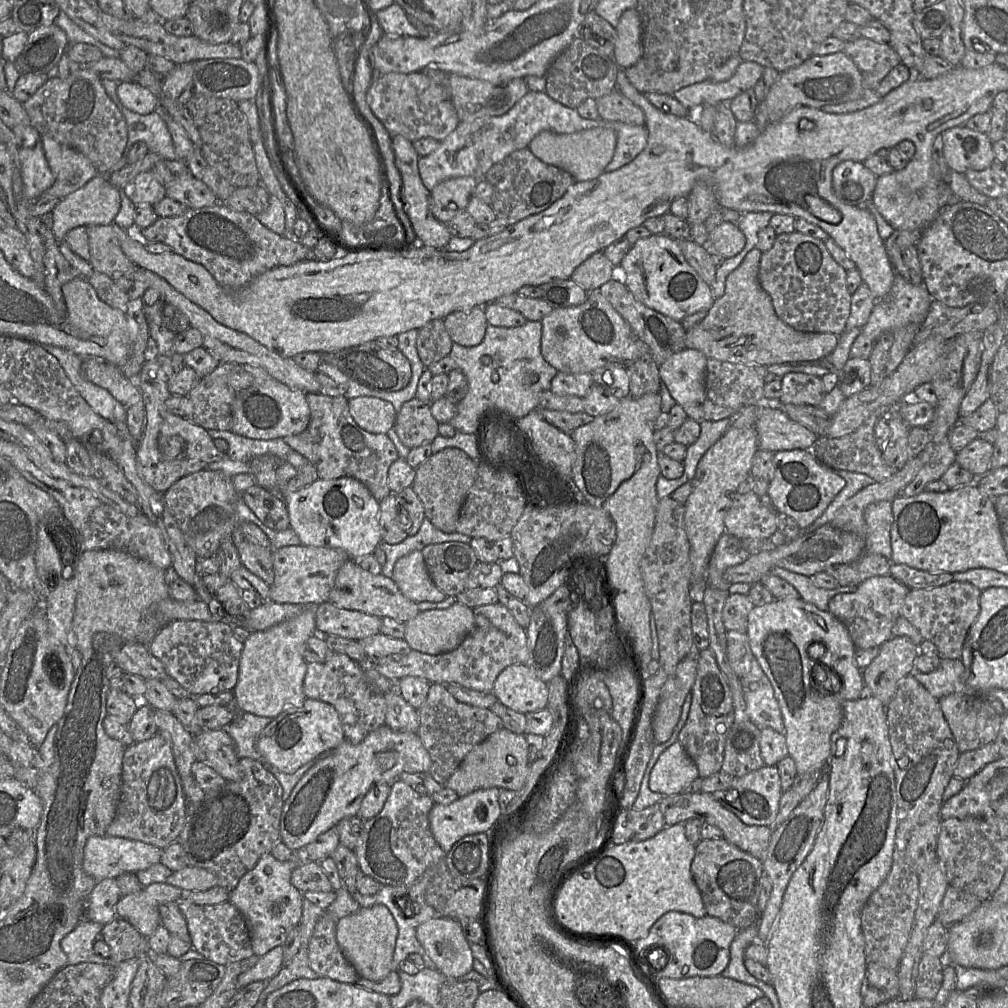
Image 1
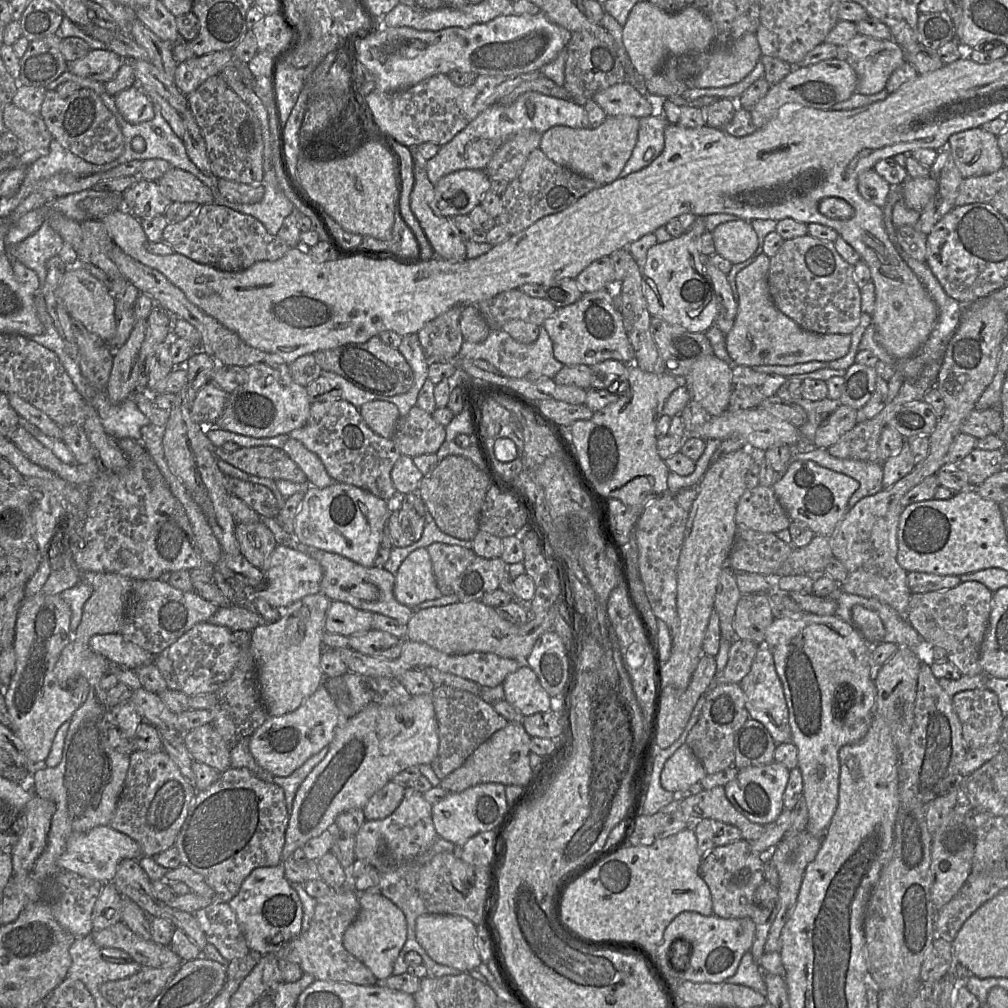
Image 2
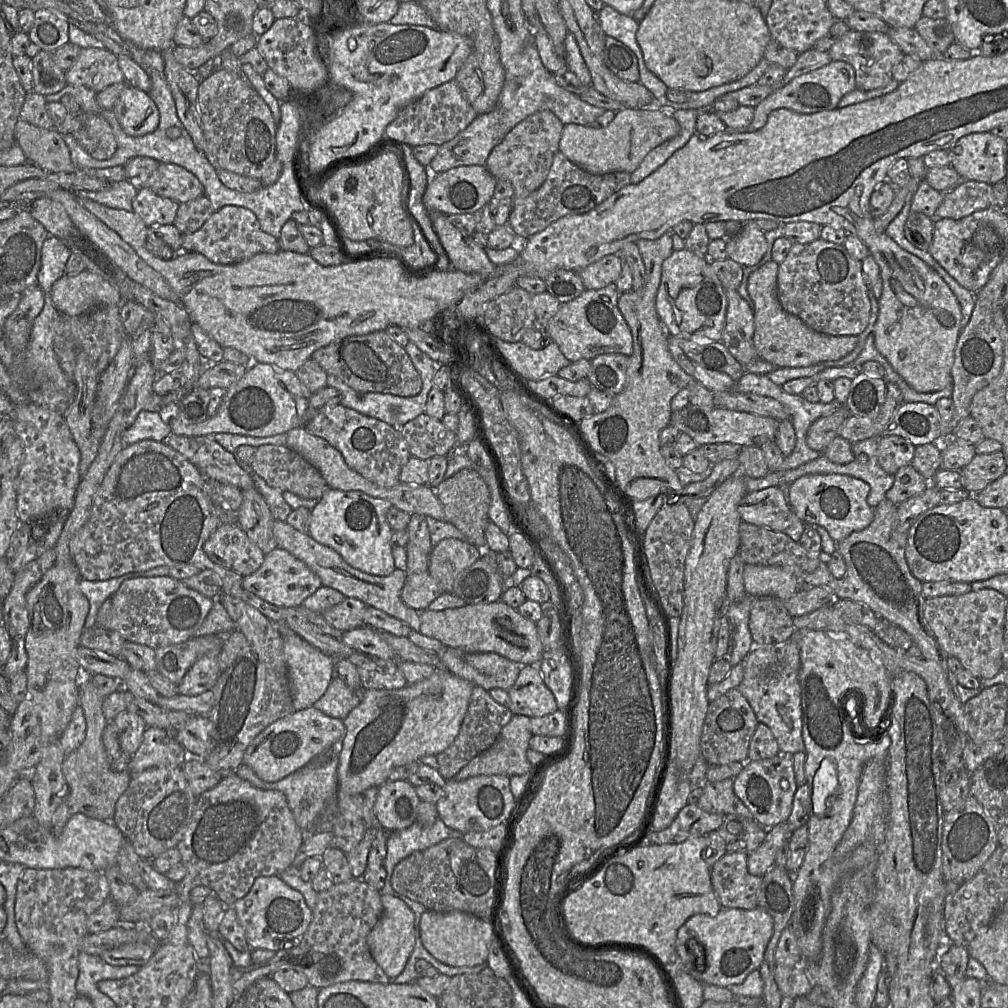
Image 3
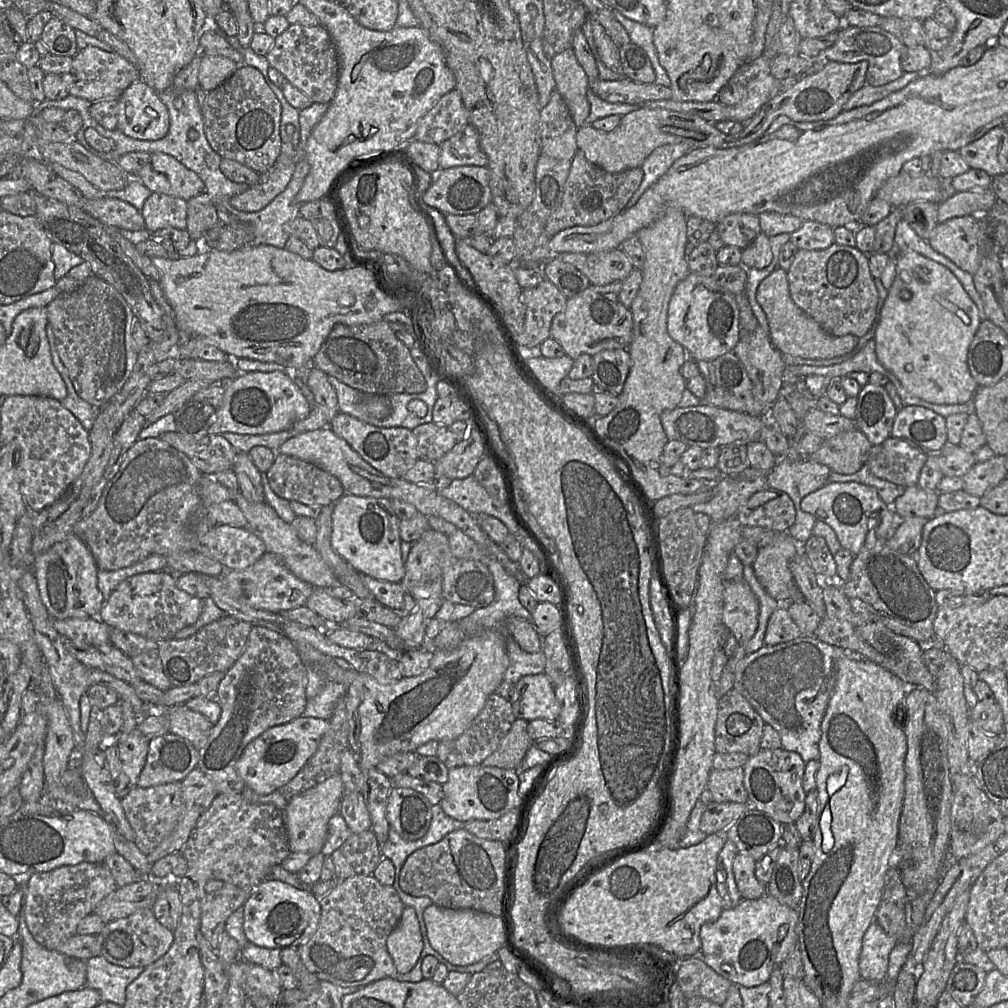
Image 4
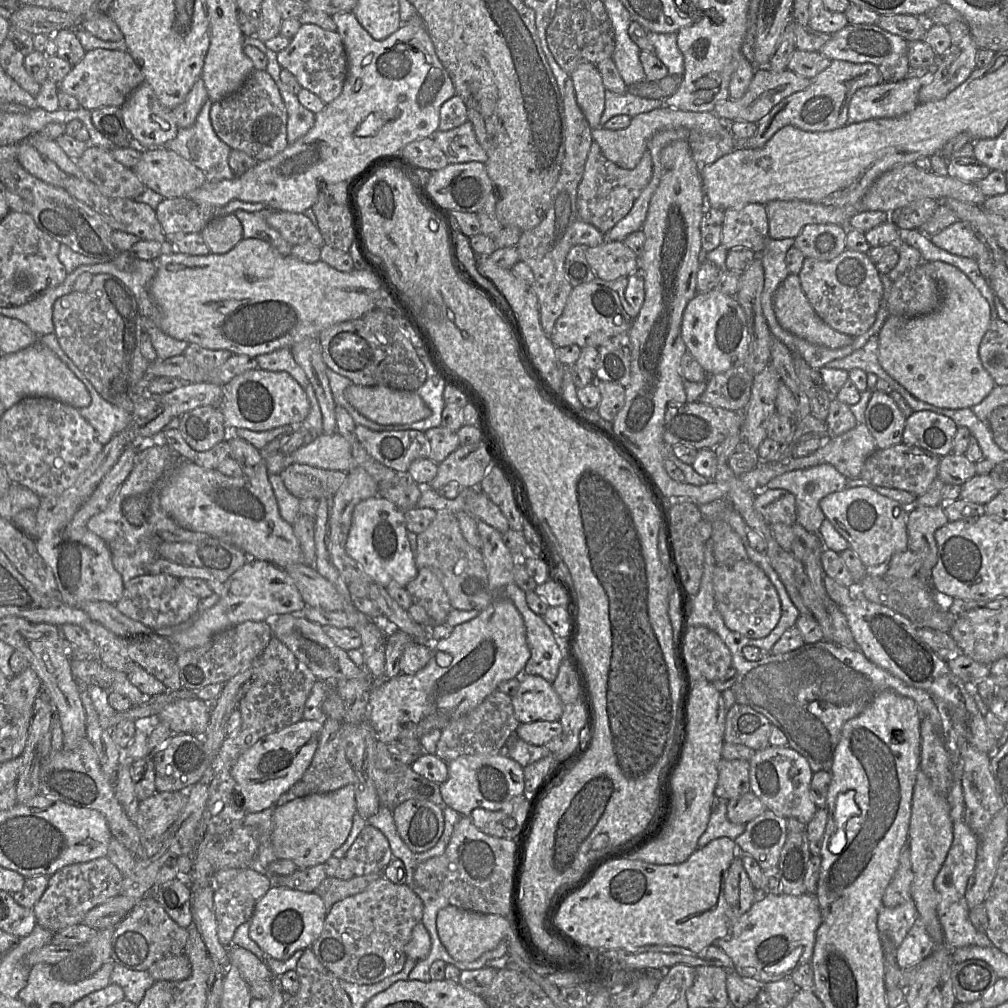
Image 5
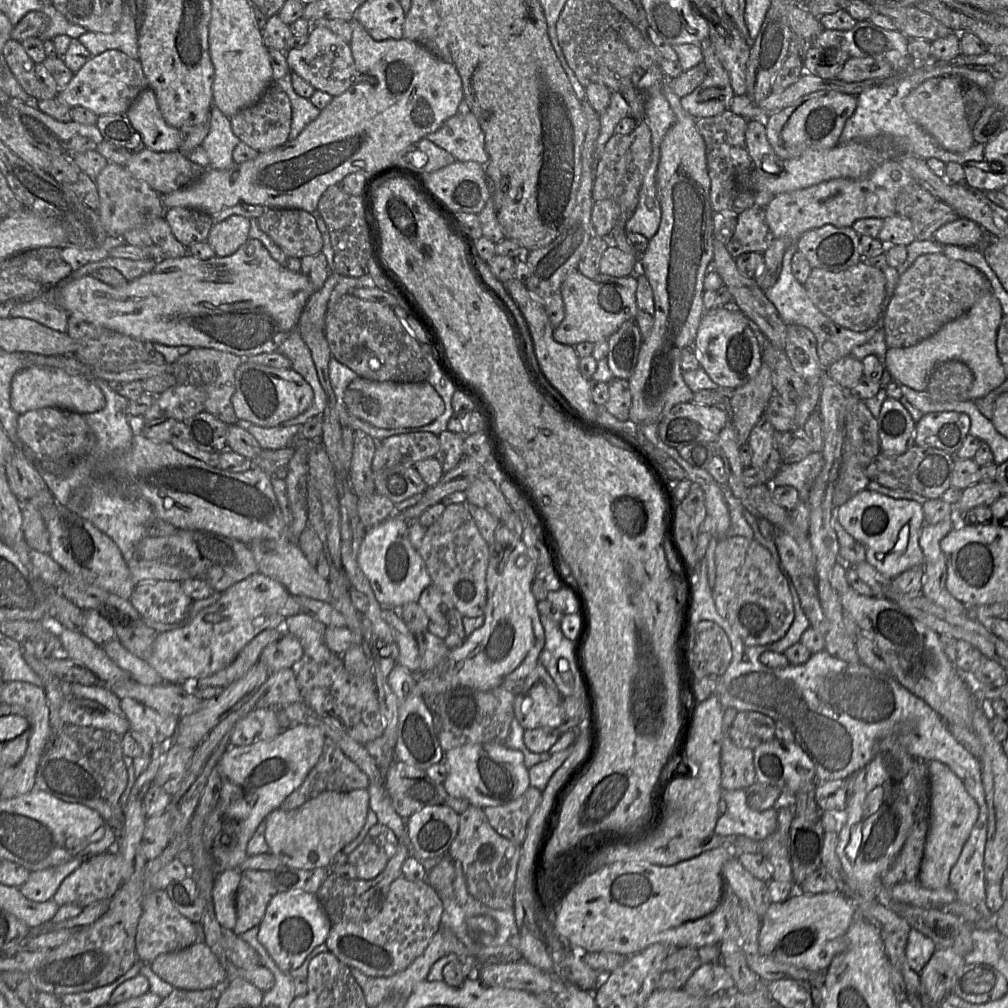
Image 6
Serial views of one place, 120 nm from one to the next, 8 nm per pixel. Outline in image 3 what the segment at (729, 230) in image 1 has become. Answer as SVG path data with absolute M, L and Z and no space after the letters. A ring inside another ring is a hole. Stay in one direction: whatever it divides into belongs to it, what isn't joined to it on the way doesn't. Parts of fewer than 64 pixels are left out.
M753 221L743 223L740 231L725 238L728 258L742 266L753 266L761 261L767 250L764 232Z

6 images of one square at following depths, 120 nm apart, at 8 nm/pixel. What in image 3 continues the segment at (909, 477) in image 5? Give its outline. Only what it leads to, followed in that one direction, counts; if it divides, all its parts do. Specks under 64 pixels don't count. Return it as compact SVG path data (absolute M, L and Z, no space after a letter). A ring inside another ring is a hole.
M883 434L878 439L877 459L881 468L888 474L894 475L901 467L912 463L916 446L901 436Z

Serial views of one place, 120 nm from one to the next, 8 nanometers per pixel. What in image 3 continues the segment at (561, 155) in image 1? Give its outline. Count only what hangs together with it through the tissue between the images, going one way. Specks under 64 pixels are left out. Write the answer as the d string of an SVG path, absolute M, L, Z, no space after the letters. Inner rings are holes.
M622 109L604 128L570 123L564 125L559 152L591 174L625 171L632 173L655 147L674 138L680 126L667 110Z

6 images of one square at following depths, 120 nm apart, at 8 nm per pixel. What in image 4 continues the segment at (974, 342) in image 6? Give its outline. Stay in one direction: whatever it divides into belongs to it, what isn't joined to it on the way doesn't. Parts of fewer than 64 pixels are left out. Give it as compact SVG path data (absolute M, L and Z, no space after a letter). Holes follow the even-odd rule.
M898 248L894 249L892 256L896 260L896 274L894 281L888 290L887 298L881 308L881 318L878 323L874 340L876 343L876 356L878 361L889 371L891 371L901 382L901 384L914 396L932 403L932 404L968 404L972 401L979 386L970 373L967 358L969 346L979 328L981 318L976 304L972 301L968 293L963 288L957 277L945 266L917 253L914 251L906 250L901 251ZM902 290L908 290L911 293L909 300L903 300L900 297Z

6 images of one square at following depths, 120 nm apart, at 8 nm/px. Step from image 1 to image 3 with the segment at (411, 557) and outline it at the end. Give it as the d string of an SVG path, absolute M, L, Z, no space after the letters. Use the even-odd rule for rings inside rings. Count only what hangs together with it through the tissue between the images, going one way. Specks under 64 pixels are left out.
M429 572L407 575L401 591L401 599L408 607L422 612L443 593Z

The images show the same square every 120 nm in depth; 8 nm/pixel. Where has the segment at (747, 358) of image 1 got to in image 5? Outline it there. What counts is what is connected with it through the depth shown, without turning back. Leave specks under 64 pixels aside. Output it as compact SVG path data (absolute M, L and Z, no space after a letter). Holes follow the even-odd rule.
M789 274L773 295L773 310L779 325L793 335L815 345L838 349L847 346L853 337L840 333L827 325L814 311L805 296L798 275Z

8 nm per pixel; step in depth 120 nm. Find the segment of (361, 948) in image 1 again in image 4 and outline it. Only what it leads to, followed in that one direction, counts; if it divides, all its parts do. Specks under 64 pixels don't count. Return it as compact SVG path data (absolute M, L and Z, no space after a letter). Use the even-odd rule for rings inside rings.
M405 906L401 919L389 935L386 945L398 973L408 973L415 967L424 944L417 914L412 907Z

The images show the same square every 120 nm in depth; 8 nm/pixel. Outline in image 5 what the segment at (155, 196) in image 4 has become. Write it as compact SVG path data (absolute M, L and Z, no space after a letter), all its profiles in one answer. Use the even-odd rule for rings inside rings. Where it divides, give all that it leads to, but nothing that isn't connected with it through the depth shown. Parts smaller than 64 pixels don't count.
M164 198L155 213L165 235L180 232L200 234L207 225L198 205L188 198Z

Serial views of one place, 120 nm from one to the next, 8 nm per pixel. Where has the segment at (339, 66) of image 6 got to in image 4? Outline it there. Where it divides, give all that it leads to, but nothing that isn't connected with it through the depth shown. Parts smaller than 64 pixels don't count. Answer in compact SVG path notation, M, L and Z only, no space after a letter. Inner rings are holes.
M290 24L265 55L270 66L276 68L292 85L313 102L330 103L335 95L339 78L339 57L334 43L321 26Z

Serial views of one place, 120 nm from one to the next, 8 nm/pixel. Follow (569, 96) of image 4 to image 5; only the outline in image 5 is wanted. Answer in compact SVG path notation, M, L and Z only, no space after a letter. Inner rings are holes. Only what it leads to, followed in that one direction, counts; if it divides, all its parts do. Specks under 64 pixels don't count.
M591 63L579 64L569 78L573 83L577 104L589 126L592 129L598 127L605 107L606 88L596 66Z

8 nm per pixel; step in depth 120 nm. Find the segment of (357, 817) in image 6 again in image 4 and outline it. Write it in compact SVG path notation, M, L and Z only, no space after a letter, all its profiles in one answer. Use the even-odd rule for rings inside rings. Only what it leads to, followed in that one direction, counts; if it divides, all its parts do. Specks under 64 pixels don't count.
M337 774L289 800L283 813L291 853L304 852L314 856L322 851L328 835L329 820L339 813L343 796L343 781Z

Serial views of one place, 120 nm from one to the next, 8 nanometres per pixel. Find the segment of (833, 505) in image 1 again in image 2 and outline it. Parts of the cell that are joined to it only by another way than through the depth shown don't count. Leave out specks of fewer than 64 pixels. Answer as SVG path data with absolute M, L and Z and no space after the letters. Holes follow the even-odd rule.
M815 446L807 452L797 452L794 448L791 461L796 460L813 461L822 467L857 480L860 486L849 499L849 509L860 499L874 495L883 489L883 467L881 462L841 459L829 454L825 448Z

